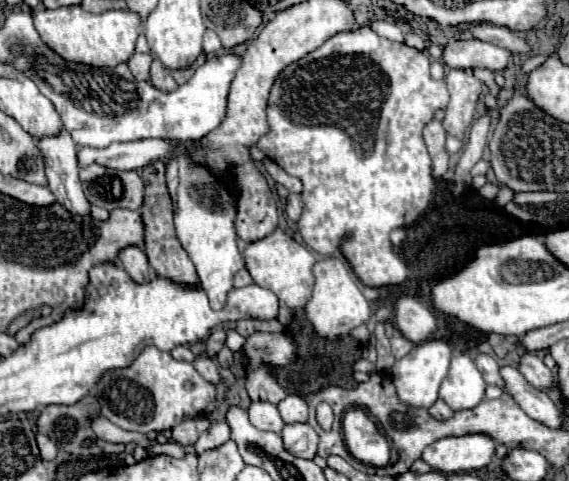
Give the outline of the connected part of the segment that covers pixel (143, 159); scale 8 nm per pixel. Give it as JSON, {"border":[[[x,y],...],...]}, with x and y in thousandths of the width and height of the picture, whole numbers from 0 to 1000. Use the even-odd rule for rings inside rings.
{"border":[[[248,289],[230,297],[199,297],[185,310],[142,306],[135,318],[139,347],[156,347],[160,339],[195,347],[195,351],[248,351],[255,339],[269,339],[269,331],[297,331],[304,314],[318,314],[318,306],[301,306],[286,289]]]}

